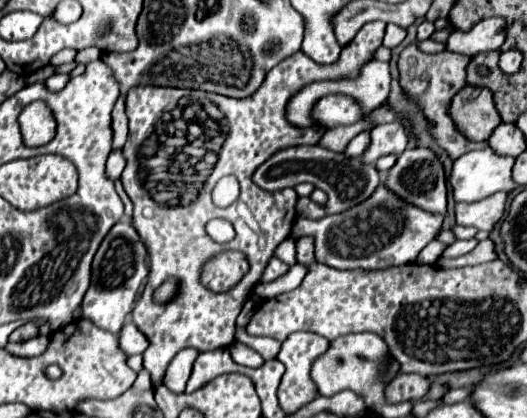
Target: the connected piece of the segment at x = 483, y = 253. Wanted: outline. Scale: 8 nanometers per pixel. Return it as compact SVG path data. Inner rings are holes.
M484 239L480 241L470 253L462 255L462 257L456 257L456 259L442 259L438 261L436 265L438 267L468 267L468 265L480 265L480 263L486 263L486 261L494 261L496 259L496 253L494 253L494 243L490 239Z

